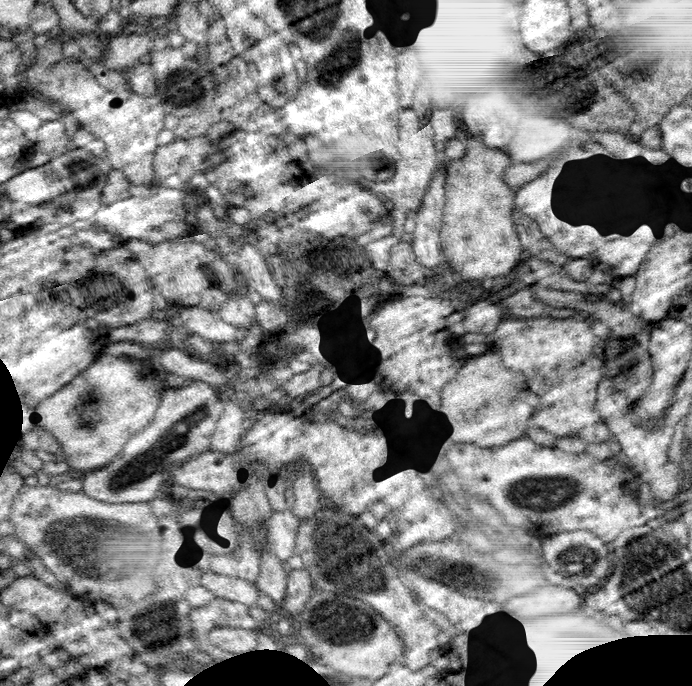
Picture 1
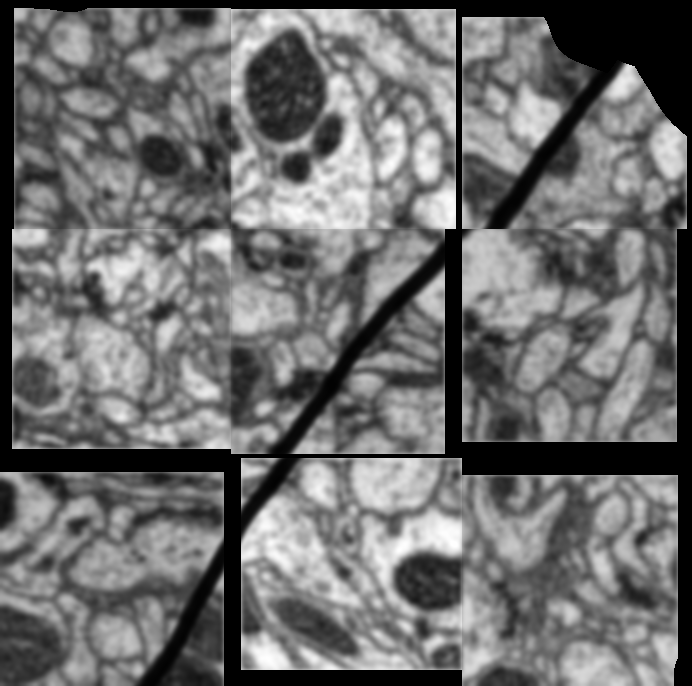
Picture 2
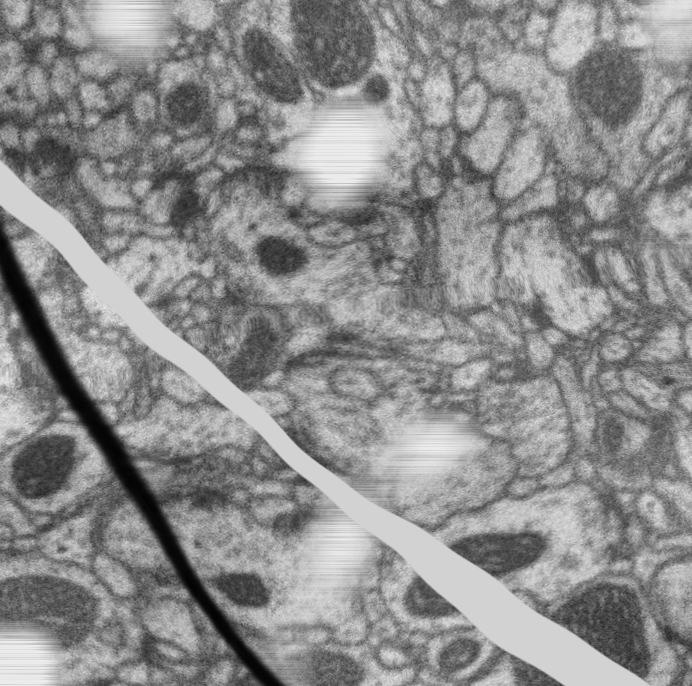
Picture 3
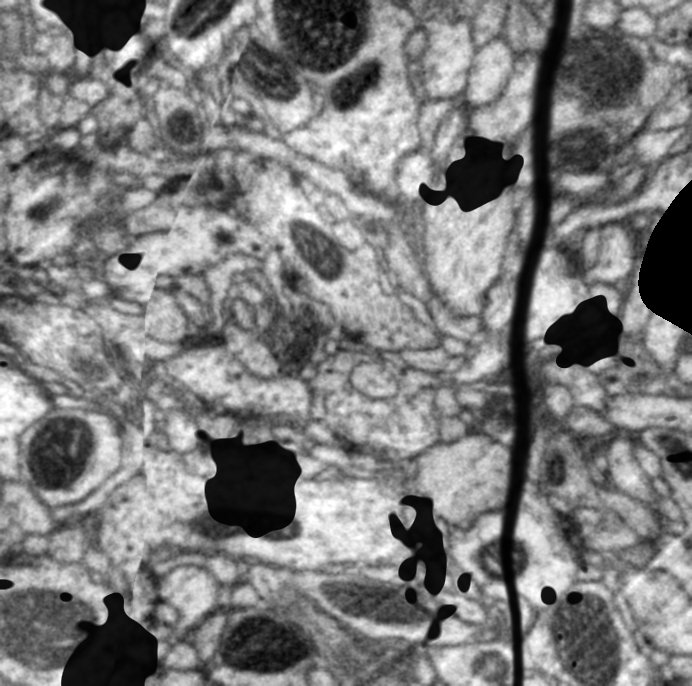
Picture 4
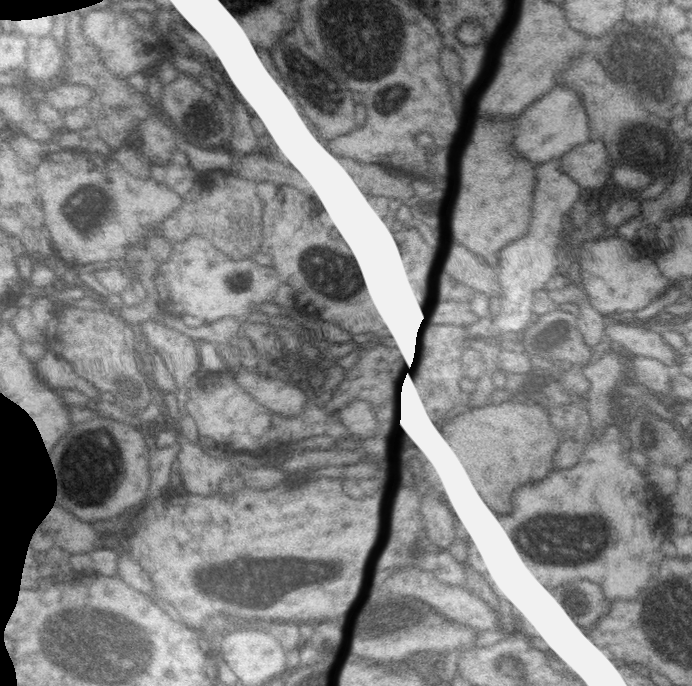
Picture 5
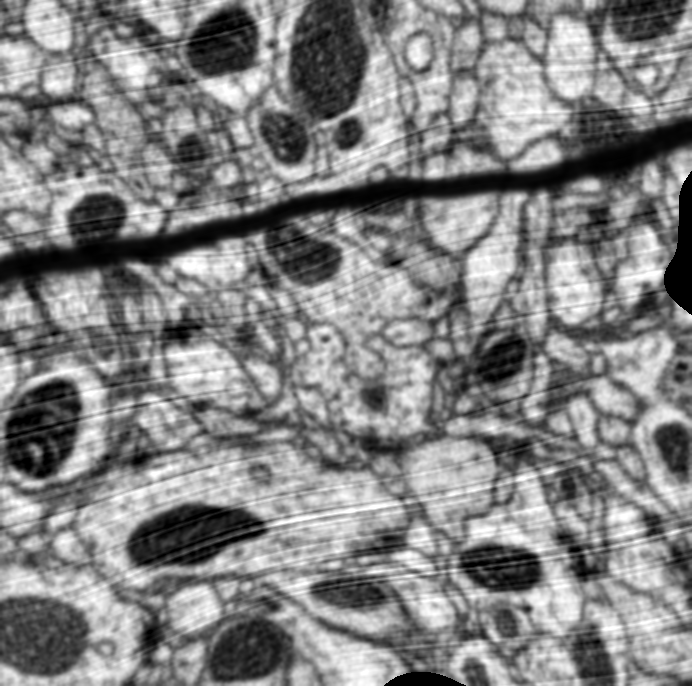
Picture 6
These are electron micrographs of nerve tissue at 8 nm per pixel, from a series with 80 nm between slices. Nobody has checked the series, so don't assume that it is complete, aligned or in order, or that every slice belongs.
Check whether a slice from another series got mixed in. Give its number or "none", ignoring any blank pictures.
none

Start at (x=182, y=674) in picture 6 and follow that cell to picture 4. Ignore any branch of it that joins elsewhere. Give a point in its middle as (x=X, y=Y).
(x=208, y=637)

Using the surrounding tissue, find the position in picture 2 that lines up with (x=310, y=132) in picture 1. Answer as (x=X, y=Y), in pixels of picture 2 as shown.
(x=266, y=223)

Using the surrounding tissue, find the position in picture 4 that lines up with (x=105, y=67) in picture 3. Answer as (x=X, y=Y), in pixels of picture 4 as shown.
(x=109, y=92)

